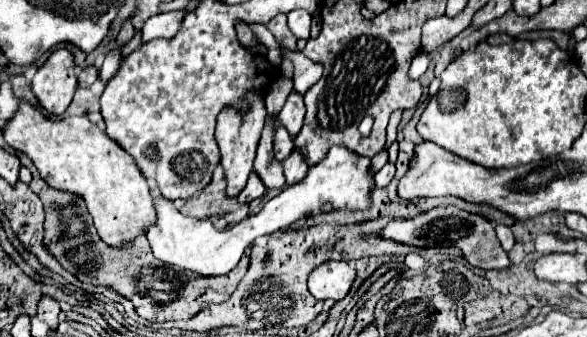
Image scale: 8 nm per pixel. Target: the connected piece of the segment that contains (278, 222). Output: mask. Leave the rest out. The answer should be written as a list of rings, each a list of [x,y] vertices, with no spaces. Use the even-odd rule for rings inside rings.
[[[330,148],[326,158],[312,166],[308,170],[308,176],[294,186],[286,186],[280,196],[268,200],[260,214],[250,216],[236,224],[230,230],[216,230],[212,222],[208,220],[196,220],[188,218],[178,212],[178,208],[164,200],[162,196],[154,200],[158,210],[158,224],[148,230],[148,242],[152,246],[152,252],[158,260],[168,262],[172,266],[180,266],[184,270],[190,270],[204,278],[216,278],[224,276],[230,270],[236,268],[240,262],[244,250],[262,234],[274,234],[292,222],[312,216],[316,212],[322,212],[326,204],[332,204],[336,210],[362,210],[370,204],[372,194],[372,172],[370,172],[370,160],[364,156],[356,156],[354,152],[348,152],[346,148]]]

